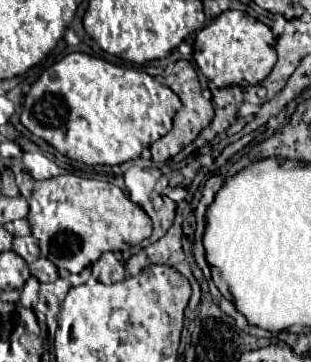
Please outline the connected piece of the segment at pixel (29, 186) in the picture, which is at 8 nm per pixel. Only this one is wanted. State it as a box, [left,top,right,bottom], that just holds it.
[17,172,33,198]

